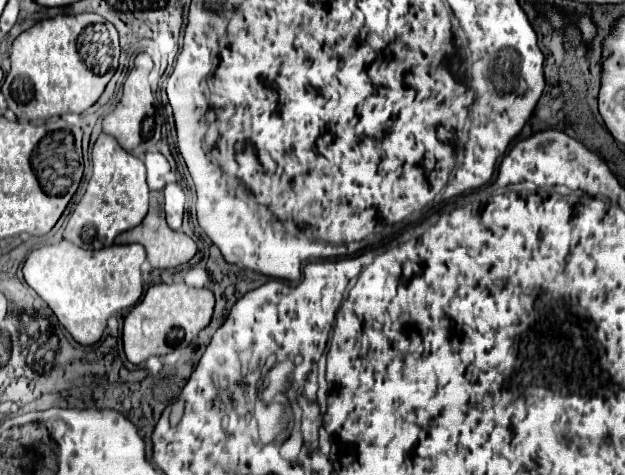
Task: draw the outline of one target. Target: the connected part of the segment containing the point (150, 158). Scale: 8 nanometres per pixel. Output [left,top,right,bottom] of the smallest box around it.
[144,148,170,190]

